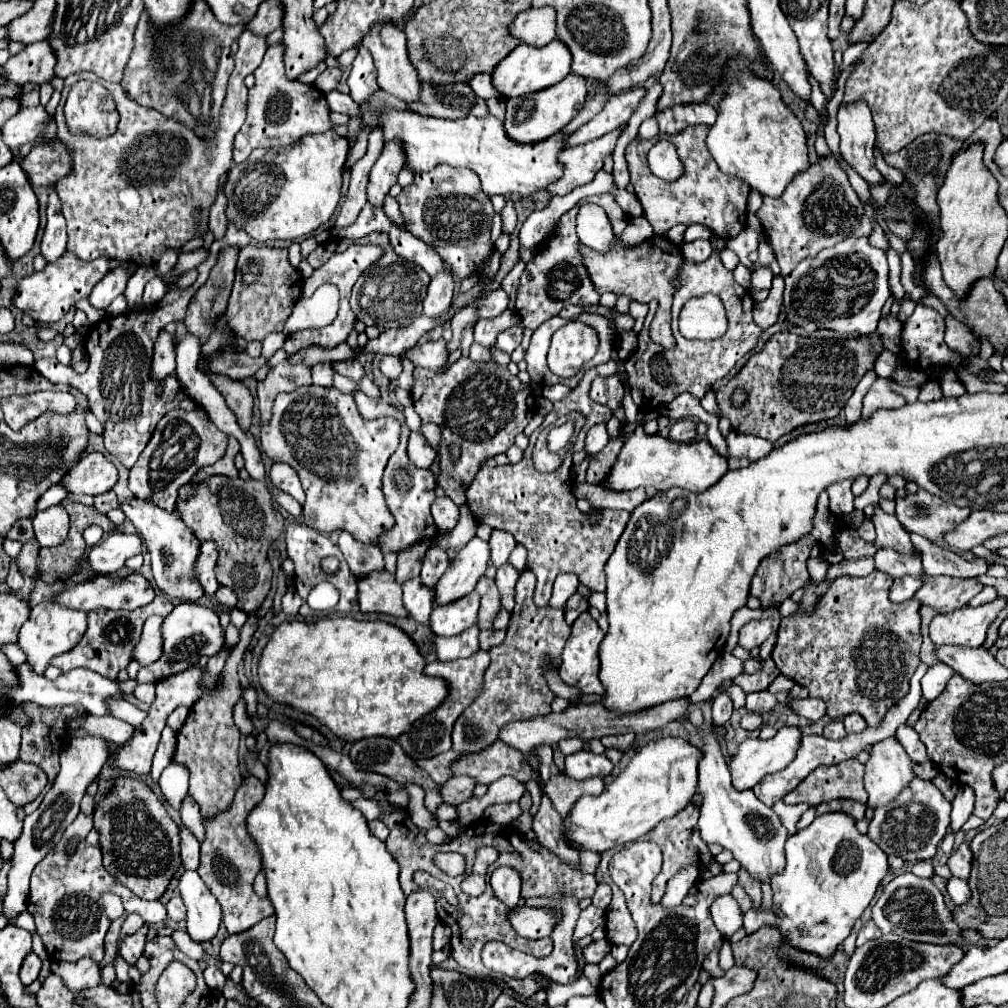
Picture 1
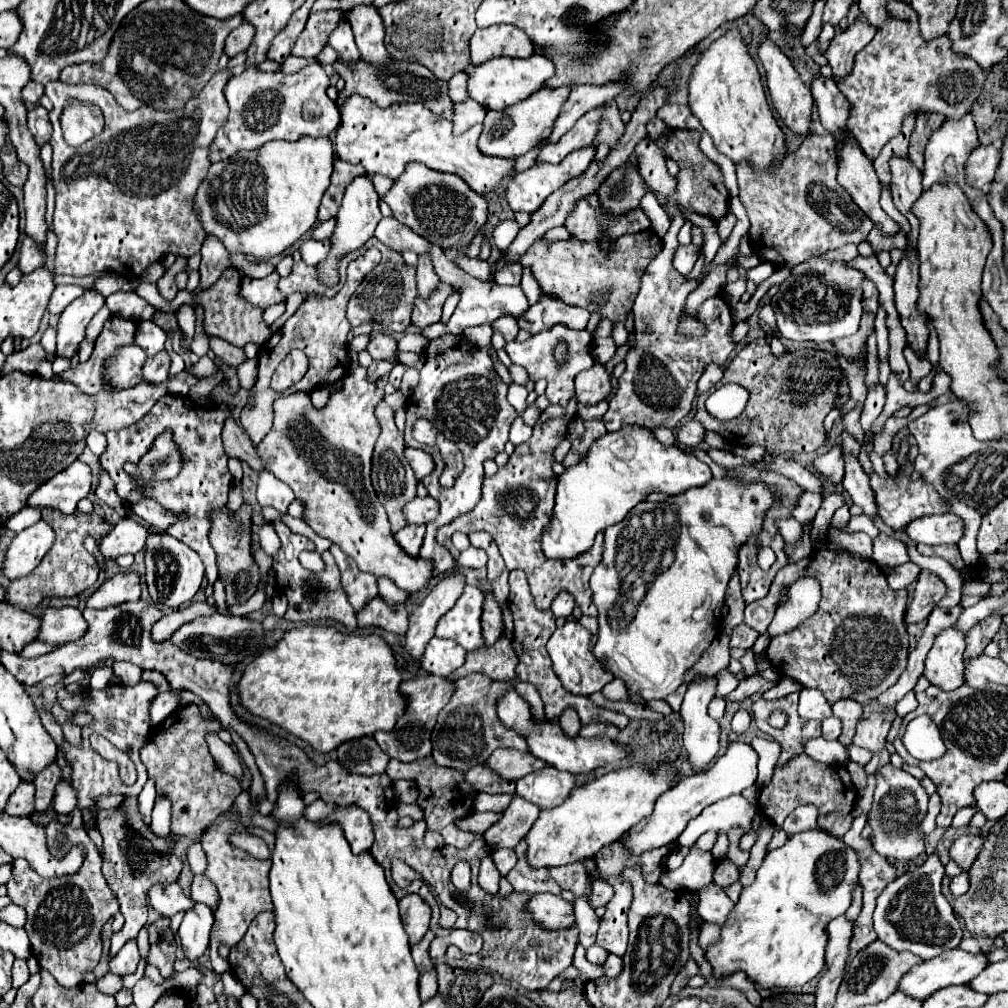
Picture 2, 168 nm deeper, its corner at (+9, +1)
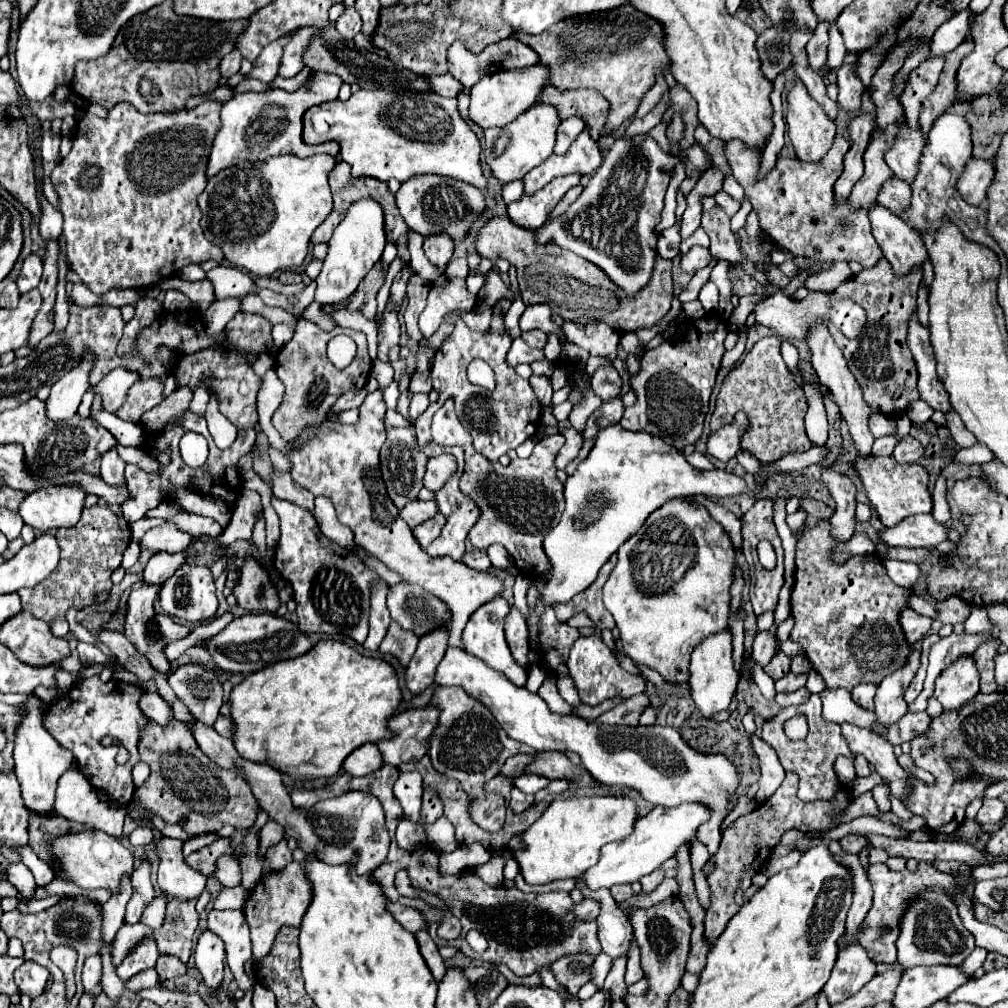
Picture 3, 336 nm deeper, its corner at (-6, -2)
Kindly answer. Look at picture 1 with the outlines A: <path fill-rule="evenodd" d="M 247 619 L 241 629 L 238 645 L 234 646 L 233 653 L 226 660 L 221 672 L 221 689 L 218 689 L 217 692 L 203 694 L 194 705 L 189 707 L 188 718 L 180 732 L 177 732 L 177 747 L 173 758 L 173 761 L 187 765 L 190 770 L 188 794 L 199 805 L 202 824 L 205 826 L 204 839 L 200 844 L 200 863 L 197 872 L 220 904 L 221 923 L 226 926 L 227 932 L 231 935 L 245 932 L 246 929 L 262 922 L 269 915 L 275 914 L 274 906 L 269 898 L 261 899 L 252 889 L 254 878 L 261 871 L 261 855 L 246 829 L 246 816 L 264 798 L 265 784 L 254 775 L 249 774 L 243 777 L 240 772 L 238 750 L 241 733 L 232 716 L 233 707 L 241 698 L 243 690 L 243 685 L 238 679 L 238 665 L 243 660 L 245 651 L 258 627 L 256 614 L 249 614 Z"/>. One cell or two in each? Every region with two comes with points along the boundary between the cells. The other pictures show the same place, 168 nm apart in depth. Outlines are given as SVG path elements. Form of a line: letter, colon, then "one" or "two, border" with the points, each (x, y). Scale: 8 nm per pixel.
A: two, border (243, 777), (235, 789), (228, 806), (211, 816), (201, 816)

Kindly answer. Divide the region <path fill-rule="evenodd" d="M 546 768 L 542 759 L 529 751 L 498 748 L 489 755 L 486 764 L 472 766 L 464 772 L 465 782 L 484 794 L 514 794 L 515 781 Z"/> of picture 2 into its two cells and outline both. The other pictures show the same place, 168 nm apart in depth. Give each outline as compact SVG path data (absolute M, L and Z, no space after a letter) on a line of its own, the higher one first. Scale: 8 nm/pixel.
M498 748L489 755L486 765L497 772L505 780L518 780L519 778L546 768L542 759L537 759L529 751L520 752L517 749Z
M486 764L472 766L471 769L464 772L464 775L465 782L476 788L479 793L515 795L515 780L502 779Z

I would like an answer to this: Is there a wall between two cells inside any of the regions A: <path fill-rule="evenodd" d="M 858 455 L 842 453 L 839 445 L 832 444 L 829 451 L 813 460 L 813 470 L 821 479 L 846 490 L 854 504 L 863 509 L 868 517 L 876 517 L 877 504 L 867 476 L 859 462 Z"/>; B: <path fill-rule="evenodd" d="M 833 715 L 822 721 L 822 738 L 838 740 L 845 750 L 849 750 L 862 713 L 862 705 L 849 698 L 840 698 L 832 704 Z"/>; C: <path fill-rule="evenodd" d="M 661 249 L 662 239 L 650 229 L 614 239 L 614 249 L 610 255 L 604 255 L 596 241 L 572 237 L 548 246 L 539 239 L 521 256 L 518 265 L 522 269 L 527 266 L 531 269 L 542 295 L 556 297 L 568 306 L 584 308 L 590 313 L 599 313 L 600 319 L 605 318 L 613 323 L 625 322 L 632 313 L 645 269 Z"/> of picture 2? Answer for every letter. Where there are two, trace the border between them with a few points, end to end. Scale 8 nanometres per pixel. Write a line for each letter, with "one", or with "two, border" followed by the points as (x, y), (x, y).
A: two, border (842, 453), (843, 476), (840, 487)
B: two, border (832, 715), (841, 722), (841, 733), (838, 739)
C: one

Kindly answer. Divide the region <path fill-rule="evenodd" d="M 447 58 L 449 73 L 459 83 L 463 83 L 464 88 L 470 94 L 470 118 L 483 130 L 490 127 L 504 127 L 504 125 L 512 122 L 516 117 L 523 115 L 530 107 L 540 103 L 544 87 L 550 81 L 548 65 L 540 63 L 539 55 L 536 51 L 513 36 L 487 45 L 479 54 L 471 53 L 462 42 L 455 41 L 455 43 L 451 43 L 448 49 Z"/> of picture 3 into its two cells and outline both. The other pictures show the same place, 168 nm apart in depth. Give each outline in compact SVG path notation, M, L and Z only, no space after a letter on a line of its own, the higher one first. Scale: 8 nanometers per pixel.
M513 36L487 45L479 54L471 53L462 42L455 41L455 43L451 43L448 49L447 58L449 73L459 83L463 83L464 88L467 90L479 83L480 79L483 79L485 75L504 69L530 67L530 65L536 65L539 62L539 55L536 51Z
M540 62L530 67L504 69L485 75L479 83L468 90L471 100L470 118L483 130L490 127L504 127L516 117L523 115L530 107L540 103L544 87L549 81L549 67Z

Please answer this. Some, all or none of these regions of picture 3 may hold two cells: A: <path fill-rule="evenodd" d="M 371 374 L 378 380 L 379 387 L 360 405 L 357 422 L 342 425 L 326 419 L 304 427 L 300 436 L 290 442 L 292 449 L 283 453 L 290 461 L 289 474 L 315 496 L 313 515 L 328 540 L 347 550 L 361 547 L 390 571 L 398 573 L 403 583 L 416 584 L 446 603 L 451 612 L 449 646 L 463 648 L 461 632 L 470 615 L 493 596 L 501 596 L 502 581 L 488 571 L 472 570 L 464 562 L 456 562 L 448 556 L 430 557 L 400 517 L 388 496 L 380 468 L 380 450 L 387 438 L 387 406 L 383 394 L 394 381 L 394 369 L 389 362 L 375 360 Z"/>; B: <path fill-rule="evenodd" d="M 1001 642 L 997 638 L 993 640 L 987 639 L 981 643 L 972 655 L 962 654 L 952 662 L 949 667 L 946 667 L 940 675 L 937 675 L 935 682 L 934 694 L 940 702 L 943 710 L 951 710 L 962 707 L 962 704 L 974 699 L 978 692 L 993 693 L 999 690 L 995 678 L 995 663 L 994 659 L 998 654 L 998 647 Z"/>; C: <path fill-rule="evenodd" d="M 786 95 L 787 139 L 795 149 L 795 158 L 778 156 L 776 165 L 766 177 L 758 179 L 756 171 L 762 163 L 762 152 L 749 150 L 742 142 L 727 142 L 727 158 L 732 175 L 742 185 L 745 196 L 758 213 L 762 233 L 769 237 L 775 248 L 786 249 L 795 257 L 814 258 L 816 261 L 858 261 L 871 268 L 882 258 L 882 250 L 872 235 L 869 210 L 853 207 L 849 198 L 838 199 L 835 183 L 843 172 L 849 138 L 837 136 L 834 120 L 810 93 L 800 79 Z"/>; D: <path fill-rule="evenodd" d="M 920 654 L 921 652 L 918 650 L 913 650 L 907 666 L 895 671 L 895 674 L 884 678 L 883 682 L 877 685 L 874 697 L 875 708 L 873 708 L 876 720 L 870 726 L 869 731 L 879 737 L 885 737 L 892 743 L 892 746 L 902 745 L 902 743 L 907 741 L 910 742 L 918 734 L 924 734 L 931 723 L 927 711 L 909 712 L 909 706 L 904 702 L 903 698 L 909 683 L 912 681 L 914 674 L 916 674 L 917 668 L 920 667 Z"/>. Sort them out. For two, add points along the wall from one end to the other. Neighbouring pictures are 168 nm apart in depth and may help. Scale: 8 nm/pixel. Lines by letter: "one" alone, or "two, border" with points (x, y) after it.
A: two, border (315, 496), (325, 496), (332, 503), (336, 517), (351, 531), (355, 545)
B: two, border (972, 655), (979, 675), (979, 691)
C: two, border (836, 135), (832, 139), (832, 144), (827, 151), (815, 162), (795, 157)
D: two, border (908, 712), (887, 729), (885, 736)

